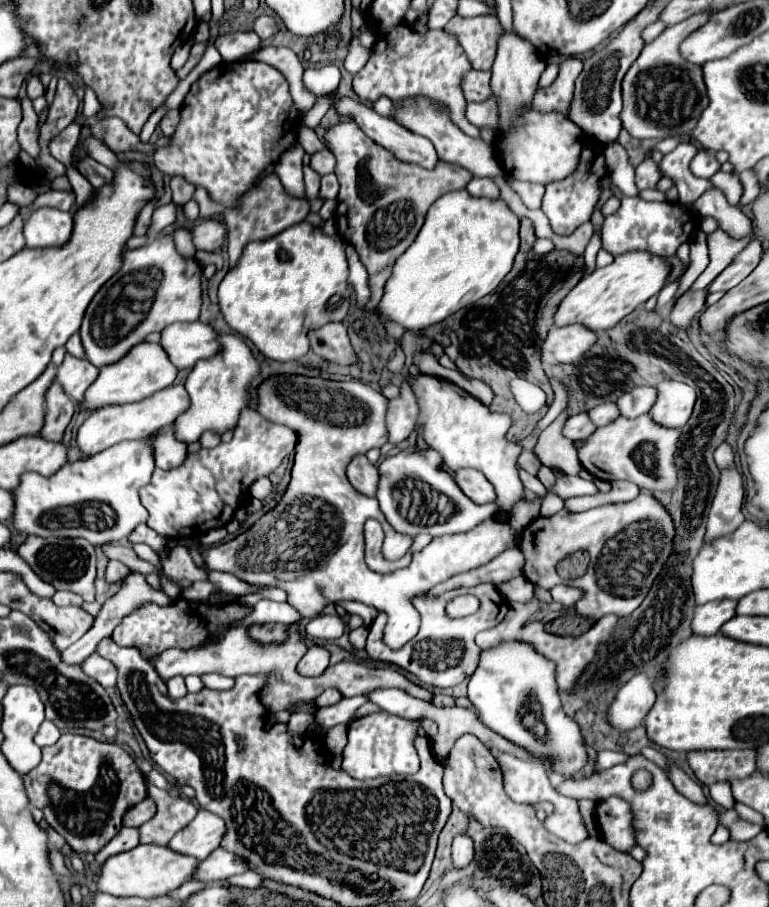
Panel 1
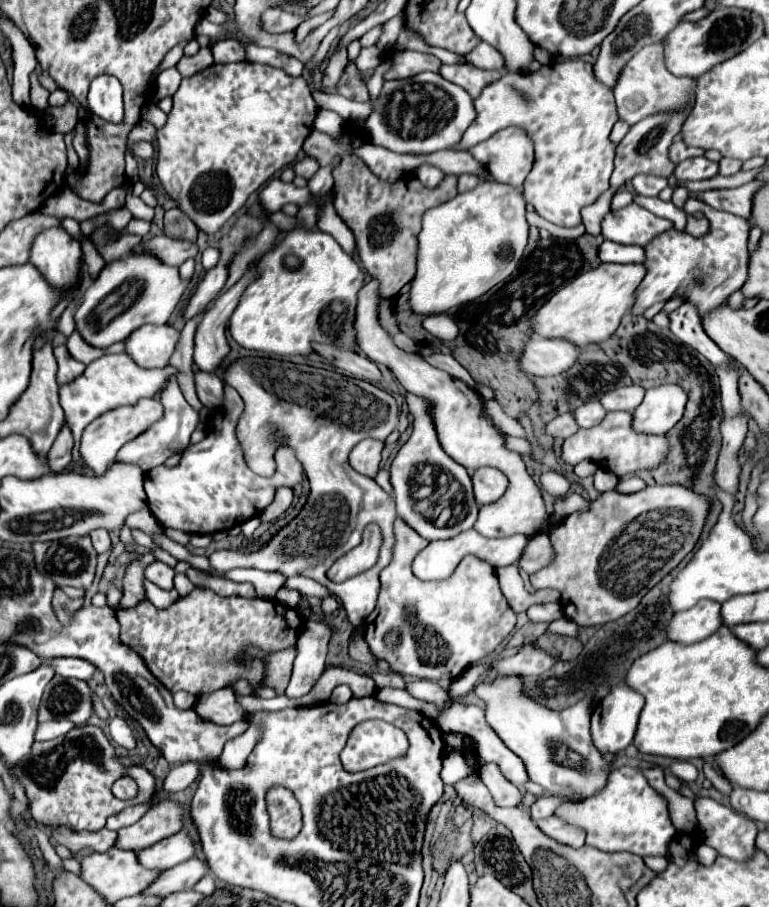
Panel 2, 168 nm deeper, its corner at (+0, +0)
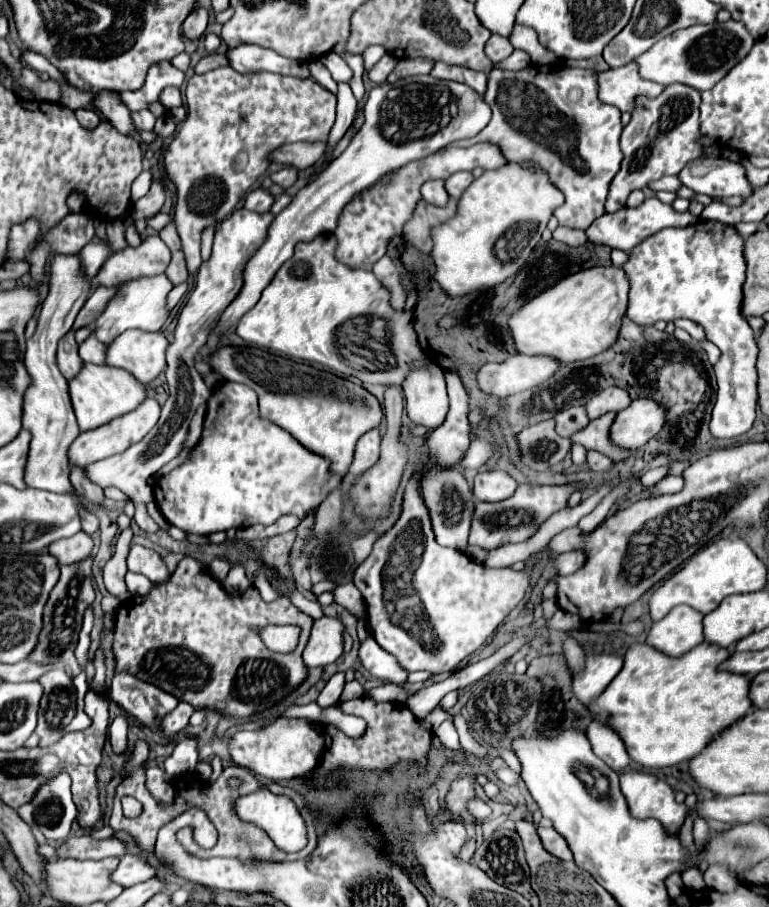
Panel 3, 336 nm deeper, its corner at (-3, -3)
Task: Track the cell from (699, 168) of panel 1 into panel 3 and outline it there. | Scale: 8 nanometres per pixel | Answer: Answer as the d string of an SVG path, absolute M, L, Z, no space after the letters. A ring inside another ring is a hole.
M725 157L691 161L679 173L679 181L695 193L703 193L709 197L749 197L753 193L745 179L745 169Z

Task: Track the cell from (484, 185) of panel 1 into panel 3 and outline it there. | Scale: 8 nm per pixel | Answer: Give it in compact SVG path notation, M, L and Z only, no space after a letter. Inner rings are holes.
M459 171L445 181L445 189L453 199L459 199L461 193L471 185L471 181L473 181L473 175L469 171Z

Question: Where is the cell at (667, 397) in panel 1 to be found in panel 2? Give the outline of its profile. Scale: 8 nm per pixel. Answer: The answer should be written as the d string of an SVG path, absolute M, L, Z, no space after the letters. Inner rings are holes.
M656 386L646 390L642 404L632 412L632 428L638 434L666 434L684 414L686 392L680 386Z

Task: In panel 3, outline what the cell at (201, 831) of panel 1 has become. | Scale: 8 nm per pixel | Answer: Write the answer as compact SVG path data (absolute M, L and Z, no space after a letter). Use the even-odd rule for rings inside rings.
M125 855L121 857L119 867L113 871L113 881L131 887L155 877L155 867L143 855Z

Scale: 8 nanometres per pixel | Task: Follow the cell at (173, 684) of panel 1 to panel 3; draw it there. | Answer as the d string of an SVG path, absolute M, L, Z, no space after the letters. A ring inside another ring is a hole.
M181 701L171 713L165 715L165 719L163 719L165 733L179 733L179 731L183 731L189 725L189 717L193 715L193 711L195 711L193 705Z

